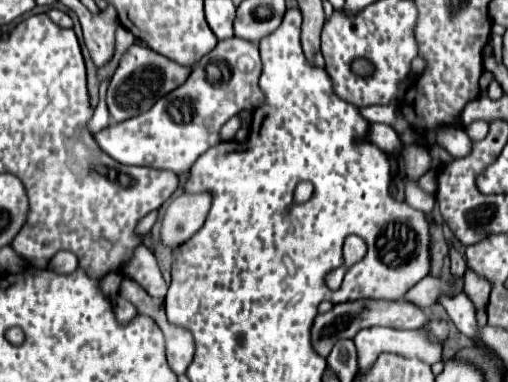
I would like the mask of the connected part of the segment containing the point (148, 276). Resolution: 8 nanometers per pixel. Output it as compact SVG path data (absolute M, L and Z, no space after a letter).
M145 245L135 247L129 263L137 263L137 283L149 295L167 295L167 281L163 279L153 253Z

